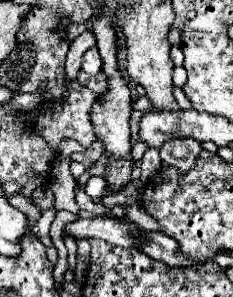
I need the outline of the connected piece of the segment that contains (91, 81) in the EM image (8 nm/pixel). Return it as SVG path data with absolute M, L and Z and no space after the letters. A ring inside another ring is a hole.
M80 72L80 74L78 74L78 82L80 82L82 86L90 88L90 90L96 92L96 94L108 92L108 78L106 78L104 72L100 72L100 74L96 74L96 76L90 76L90 74L86 74L86 72Z

